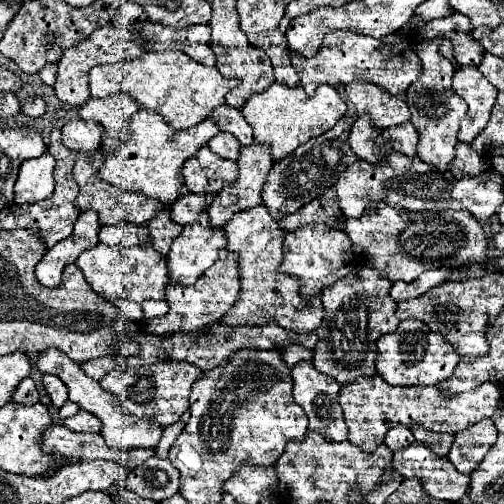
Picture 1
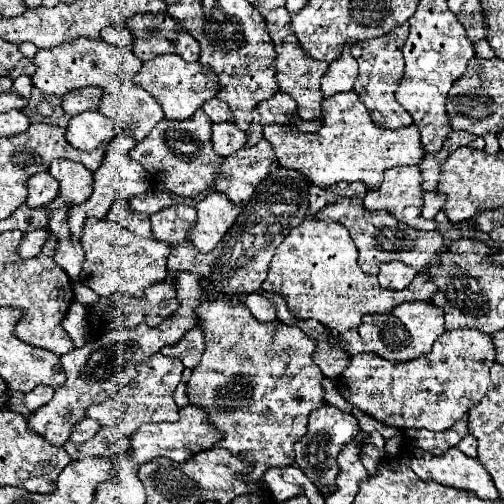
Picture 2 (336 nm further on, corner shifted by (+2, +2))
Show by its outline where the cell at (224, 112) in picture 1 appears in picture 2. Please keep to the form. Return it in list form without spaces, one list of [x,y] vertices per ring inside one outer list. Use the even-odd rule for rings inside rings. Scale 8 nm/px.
[[[212,98],[208,102],[204,102],[202,110],[208,114],[208,118],[212,122],[230,122],[232,120],[232,110],[226,102],[222,102],[220,98]]]

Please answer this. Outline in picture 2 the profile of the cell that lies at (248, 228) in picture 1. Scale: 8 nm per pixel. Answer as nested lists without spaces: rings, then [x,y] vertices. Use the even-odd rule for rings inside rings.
[[[260,140],[260,144],[252,148],[238,150],[234,156],[224,158],[224,166],[220,168],[220,178],[214,182],[214,190],[226,194],[236,206],[244,204],[254,194],[258,182],[266,178],[274,158],[276,156],[272,154],[268,140]]]

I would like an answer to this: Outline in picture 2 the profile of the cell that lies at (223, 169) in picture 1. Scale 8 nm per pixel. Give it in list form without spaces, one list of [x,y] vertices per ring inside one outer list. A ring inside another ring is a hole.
[[[198,110],[190,122],[158,122],[152,132],[130,150],[130,156],[140,162],[154,180],[160,180],[170,192],[178,196],[198,196],[212,188],[212,182],[222,168],[224,158],[218,156],[212,148],[212,122],[208,116]]]

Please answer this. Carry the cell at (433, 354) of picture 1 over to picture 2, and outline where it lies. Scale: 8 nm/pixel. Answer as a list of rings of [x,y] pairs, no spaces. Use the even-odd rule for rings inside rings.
[[[406,302],[396,306],[388,314],[368,314],[362,318],[358,328],[344,332],[340,338],[346,344],[348,352],[372,352],[390,362],[410,362],[418,356],[424,356],[432,350],[432,344],[446,332],[444,328],[444,310],[432,302]]]

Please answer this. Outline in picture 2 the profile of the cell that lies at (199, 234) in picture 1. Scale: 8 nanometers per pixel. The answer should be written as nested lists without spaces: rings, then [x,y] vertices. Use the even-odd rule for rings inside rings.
[[[210,192],[196,204],[198,220],[192,224],[188,236],[198,252],[210,252],[234,224],[240,214],[240,206],[232,206],[224,194]]]

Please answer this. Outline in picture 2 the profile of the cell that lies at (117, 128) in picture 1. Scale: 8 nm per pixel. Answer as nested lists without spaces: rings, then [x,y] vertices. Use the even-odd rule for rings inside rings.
[[[92,86],[80,88],[80,90],[74,90],[72,94],[66,94],[62,98],[62,108],[70,116],[76,116],[76,114],[86,112],[86,110],[98,110],[100,96],[102,96],[100,90],[96,90]]]

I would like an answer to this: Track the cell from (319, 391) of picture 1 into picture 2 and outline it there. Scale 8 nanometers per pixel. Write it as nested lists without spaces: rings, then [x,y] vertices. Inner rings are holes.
[[[326,404],[320,406],[318,410],[314,410],[310,414],[310,422],[308,422],[308,432],[306,436],[296,442],[294,452],[296,452],[296,466],[312,480],[316,482],[316,486],[322,486],[322,494],[328,496],[332,490],[336,490],[336,474],[338,474],[338,464],[336,464],[336,456],[338,452],[352,442],[360,432],[360,426],[354,418],[354,414],[342,412],[340,408]]]

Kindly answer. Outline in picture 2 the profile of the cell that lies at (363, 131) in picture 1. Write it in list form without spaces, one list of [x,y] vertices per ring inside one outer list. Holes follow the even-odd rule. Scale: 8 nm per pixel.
[[[354,90],[340,92],[322,102],[324,124],[316,134],[292,130],[288,126],[266,126],[264,138],[272,144],[274,154],[282,166],[300,170],[316,186],[332,186],[336,182],[364,182],[368,190],[376,190],[382,184],[384,172],[392,166],[418,164],[424,156],[420,146],[420,132],[416,126],[386,130],[378,128],[366,106],[360,102]]]

